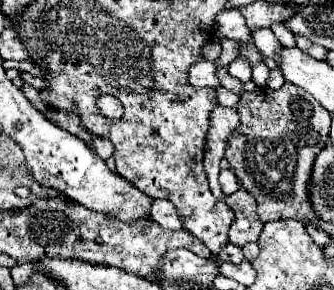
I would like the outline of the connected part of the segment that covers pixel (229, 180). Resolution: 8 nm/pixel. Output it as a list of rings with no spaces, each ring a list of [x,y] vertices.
[[[226,169],[226,171],[220,171],[220,185],[222,185],[222,191],[224,191],[224,195],[236,193],[236,191],[240,189],[240,185],[238,185],[238,179],[236,179],[236,175],[234,175],[230,169]]]

